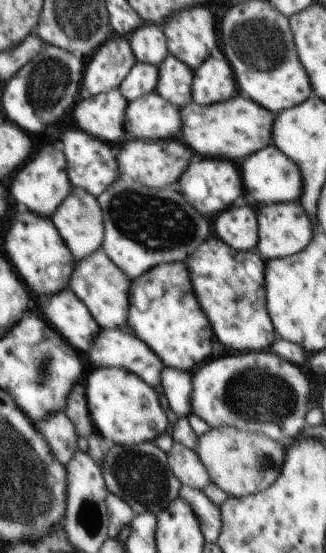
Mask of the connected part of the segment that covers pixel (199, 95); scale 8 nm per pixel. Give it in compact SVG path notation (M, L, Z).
M219 53L209 56L193 71L193 103L201 106L217 104L237 96L238 92L233 68Z

